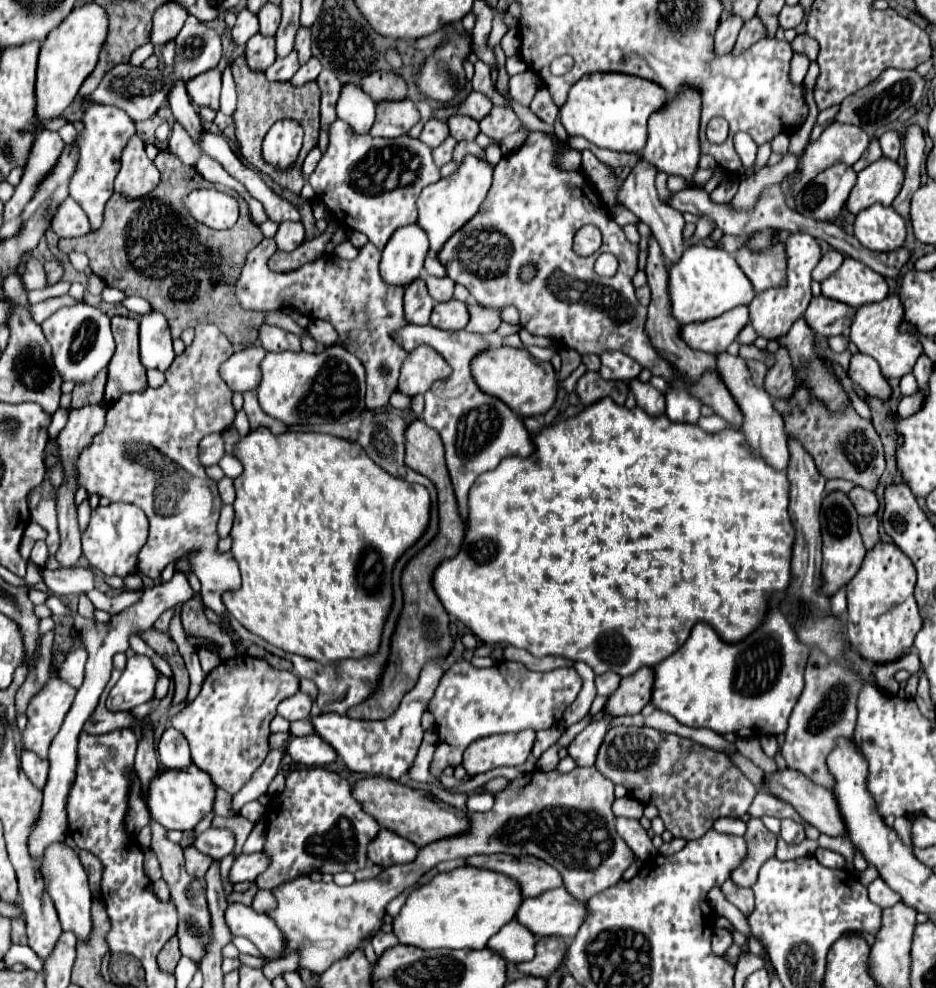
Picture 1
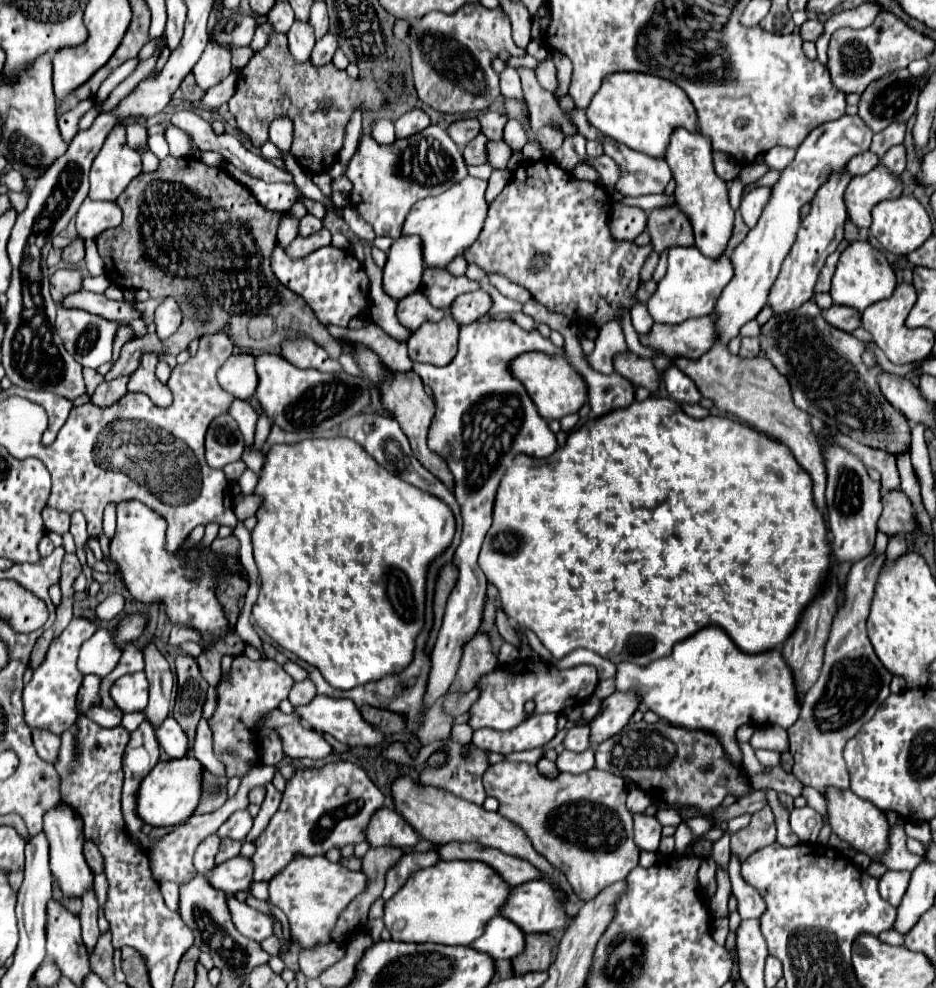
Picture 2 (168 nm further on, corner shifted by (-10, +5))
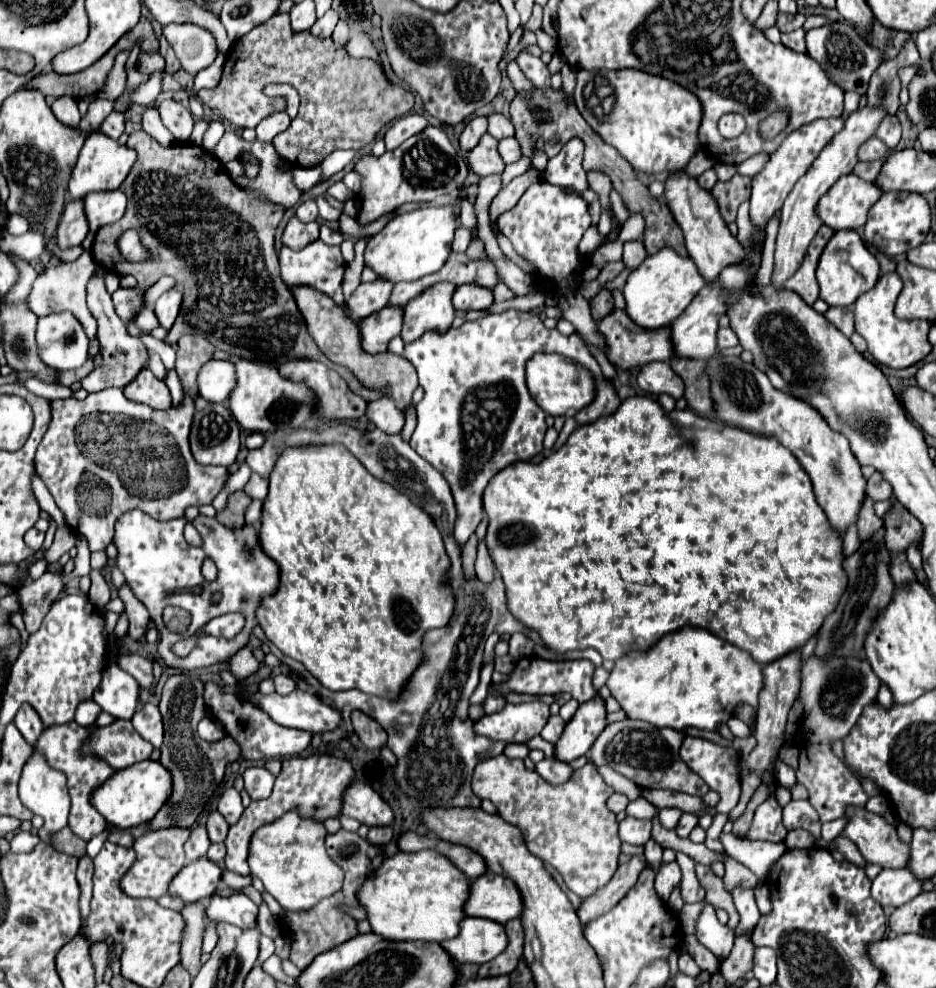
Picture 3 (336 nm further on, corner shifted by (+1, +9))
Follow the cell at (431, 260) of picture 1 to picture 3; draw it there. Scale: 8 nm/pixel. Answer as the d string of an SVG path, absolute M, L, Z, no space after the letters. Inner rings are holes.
M459 227L459 229L455 231L453 251L455 251L455 253L465 253L465 249L467 249L469 241L471 241L471 231L469 231L469 229L465 229L465 227Z

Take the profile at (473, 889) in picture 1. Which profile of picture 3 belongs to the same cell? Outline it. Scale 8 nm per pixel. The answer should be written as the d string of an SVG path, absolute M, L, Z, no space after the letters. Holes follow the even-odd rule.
M423 851L423 853L397 853L387 857L383 865L367 877L363 889L359 889L359 903L367 909L367 919L373 927L373 933L381 935L389 941L445 941L459 935L459 925L465 917L465 903L471 891L471 879L463 875L455 867L455 863L437 853L437 851Z

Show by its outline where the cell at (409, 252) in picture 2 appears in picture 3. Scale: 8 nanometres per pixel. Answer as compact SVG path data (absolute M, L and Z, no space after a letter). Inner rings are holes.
M377 277L371 283L361 283L355 293L351 295L351 299L347 301L347 313L353 321L361 321L365 317L369 317L371 313L383 309L389 303L393 291L393 283L385 281L383 277Z

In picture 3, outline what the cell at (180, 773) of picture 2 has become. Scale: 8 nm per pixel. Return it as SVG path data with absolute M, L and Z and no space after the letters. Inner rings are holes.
M147 759L123 771L115 771L115 775L95 791L91 801L95 809L107 819L107 823L113 823L119 829L129 829L151 821L157 815L157 811L169 801L171 793L173 793L173 779L169 769L165 769L159 761Z

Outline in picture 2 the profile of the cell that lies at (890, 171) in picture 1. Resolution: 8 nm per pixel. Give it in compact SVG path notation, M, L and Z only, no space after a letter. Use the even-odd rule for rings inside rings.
M878 165L862 177L854 177L844 193L844 203L848 209L848 219L856 227L870 227L870 211L876 203L884 199L896 199L902 195L902 183L898 177L890 175L886 167Z

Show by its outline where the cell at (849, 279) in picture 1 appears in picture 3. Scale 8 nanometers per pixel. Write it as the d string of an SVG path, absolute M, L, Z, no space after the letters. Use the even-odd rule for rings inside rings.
M835 231L827 247L823 249L823 255L819 259L817 267L817 281L821 287L819 297L831 305L831 307L849 307L857 301L859 295L871 291L879 279L879 263L865 247L863 239L857 235L857 231Z

